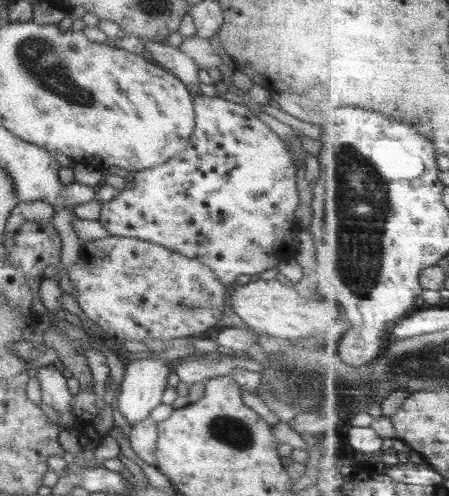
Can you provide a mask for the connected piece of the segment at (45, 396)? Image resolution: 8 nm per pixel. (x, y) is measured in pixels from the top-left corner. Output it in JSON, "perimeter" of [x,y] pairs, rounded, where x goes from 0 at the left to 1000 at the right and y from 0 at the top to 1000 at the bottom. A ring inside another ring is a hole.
{"perimeter":[[[118,734],[82,744],[94,786],[94,810],[127,831],[160,831],[163,794],[149,784],[149,764]]]}

